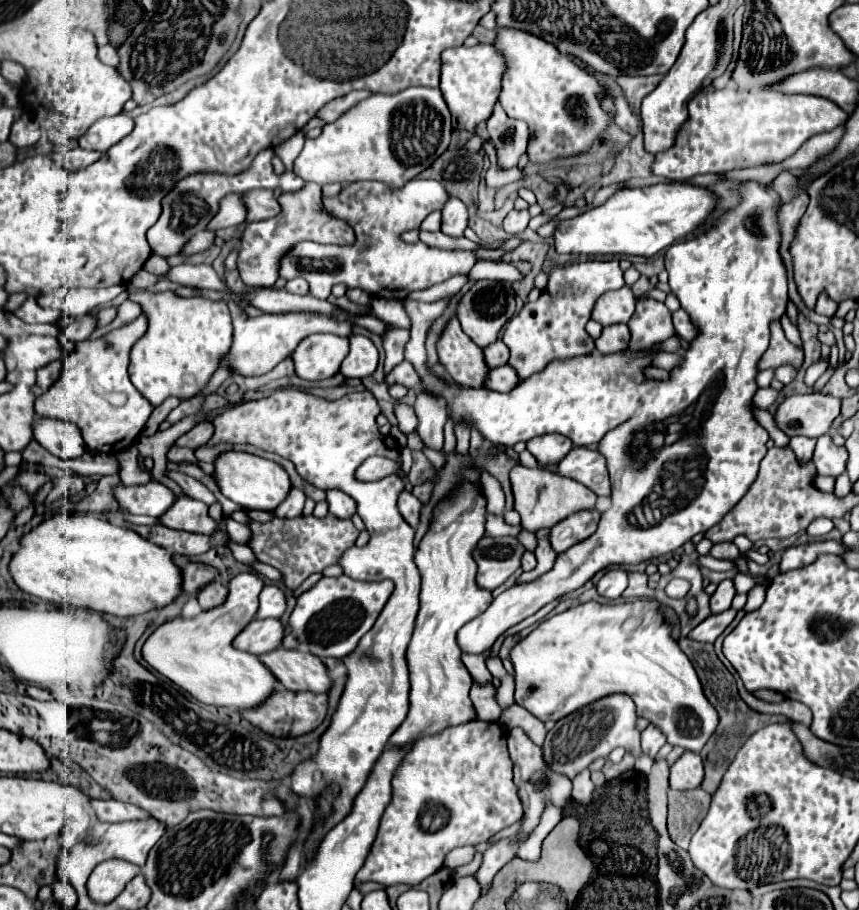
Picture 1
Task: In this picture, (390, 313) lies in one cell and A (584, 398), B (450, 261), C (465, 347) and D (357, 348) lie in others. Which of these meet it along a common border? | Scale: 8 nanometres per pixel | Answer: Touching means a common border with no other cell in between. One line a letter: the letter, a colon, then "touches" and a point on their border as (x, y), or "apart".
A: touches (406, 313)
B: touches (387, 298)
C: apart
D: apart

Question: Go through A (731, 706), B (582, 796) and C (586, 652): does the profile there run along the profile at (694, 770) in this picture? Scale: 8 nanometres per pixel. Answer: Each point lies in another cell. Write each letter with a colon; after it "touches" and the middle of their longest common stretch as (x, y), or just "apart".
A: touches (703, 769)
B: apart
C: touches (692, 751)

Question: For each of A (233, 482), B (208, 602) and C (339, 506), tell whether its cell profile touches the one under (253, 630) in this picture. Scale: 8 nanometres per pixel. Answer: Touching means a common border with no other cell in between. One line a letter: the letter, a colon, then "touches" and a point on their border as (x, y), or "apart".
A: apart
B: apart
C: apart

